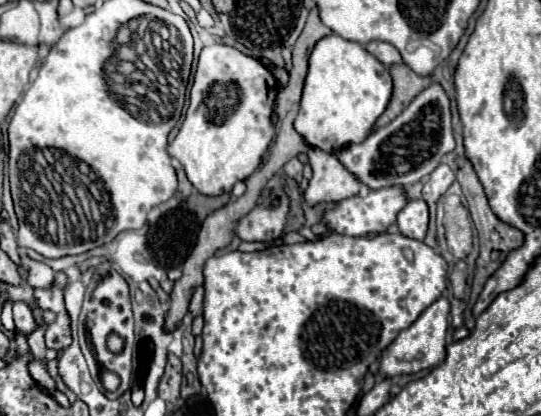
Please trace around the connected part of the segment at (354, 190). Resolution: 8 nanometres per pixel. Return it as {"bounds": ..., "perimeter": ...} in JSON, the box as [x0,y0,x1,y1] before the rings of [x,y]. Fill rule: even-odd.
{"bounds":[303,147,361,207],"perimeter":[[[311,147],[307,151],[307,157],[309,157],[309,165],[315,171],[309,187],[303,193],[303,199],[309,207],[321,203],[339,203],[359,193],[361,189],[359,181],[355,181],[355,177],[351,177],[351,173],[343,169],[343,165],[335,155]]]}

